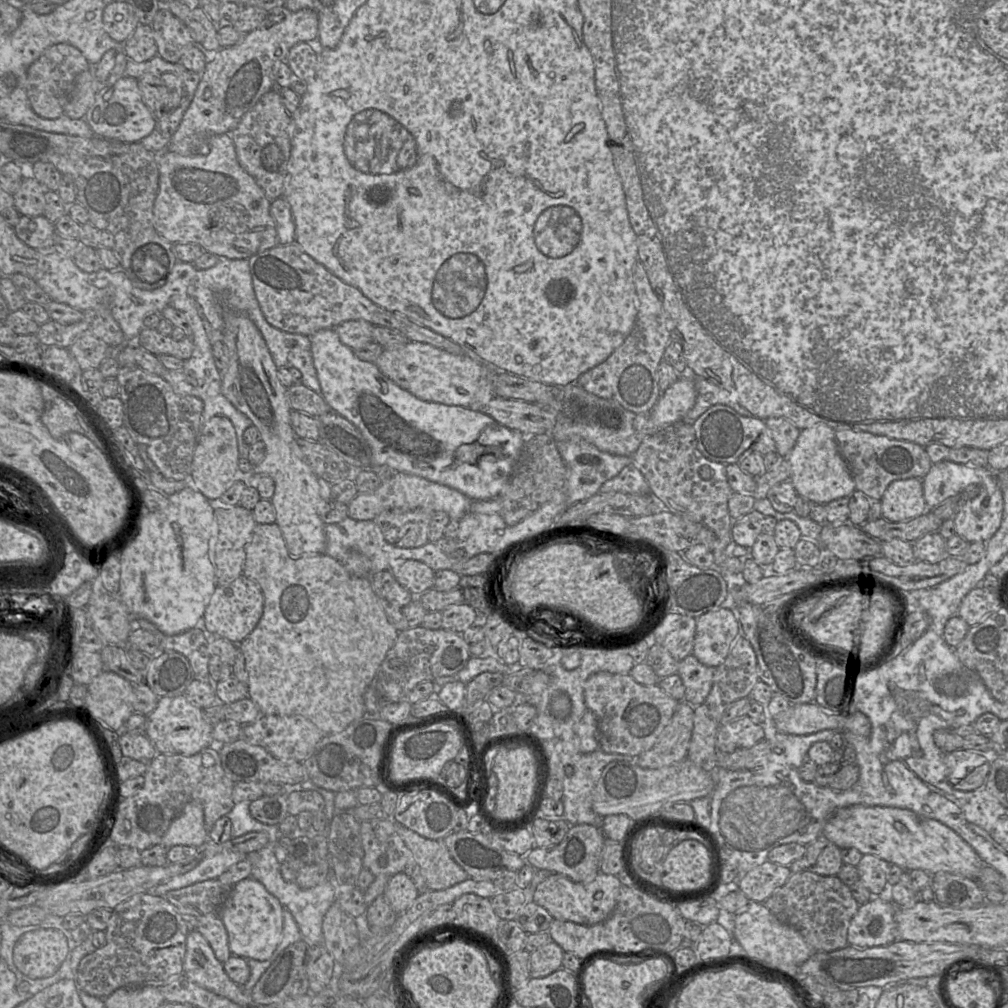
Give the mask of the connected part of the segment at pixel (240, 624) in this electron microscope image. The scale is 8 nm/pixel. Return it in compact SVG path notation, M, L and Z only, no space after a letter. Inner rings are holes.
M241 575L231 583L217 586L205 609L202 626L212 634L240 644L257 626L264 608L264 597L257 583Z

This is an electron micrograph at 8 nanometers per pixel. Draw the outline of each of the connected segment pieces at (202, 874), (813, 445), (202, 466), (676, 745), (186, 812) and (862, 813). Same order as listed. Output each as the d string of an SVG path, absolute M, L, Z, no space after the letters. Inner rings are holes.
M222 850L212 857L204 857L191 871L178 875L167 883L154 888L147 894L164 897L169 891L184 888L195 883L218 879L232 865L242 861L246 855L233 850Z
M825 424L801 430L794 447L784 458L790 464L789 480L798 496L809 502L826 505L838 498L849 497L856 490L852 474L838 450L835 431Z
M214 416L201 427L194 450L190 484L208 500L218 500L237 480L235 473L239 469L240 452L236 430L225 416Z
M680 702L655 745L639 755L637 763L643 768L658 769L687 759L693 725L694 707Z
M189 801L173 819L159 844L165 848L176 845L201 847L207 839L203 805L199 801Z
M852 805L840 808L826 822L822 837L841 849L856 848L863 855L875 855L905 870L922 869L930 874L949 872L978 880L979 871L986 864L972 846L947 825L898 807Z

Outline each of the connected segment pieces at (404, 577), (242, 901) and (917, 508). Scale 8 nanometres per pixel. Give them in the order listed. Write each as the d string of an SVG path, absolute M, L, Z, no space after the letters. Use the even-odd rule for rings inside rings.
M408 560L392 572L396 580L415 597L434 588L435 571L425 563Z
M244 879L227 893L221 920L227 930L232 955L257 961L269 960L282 940L284 907L259 881Z
M917 478L892 482L880 499L880 503L882 518L891 522L911 520L928 511L922 479Z

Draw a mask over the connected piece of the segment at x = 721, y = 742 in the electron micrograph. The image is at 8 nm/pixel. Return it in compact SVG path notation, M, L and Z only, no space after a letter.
M746 715L721 724L717 733L716 746L721 753L732 753L739 749L750 748L765 737L765 727Z

